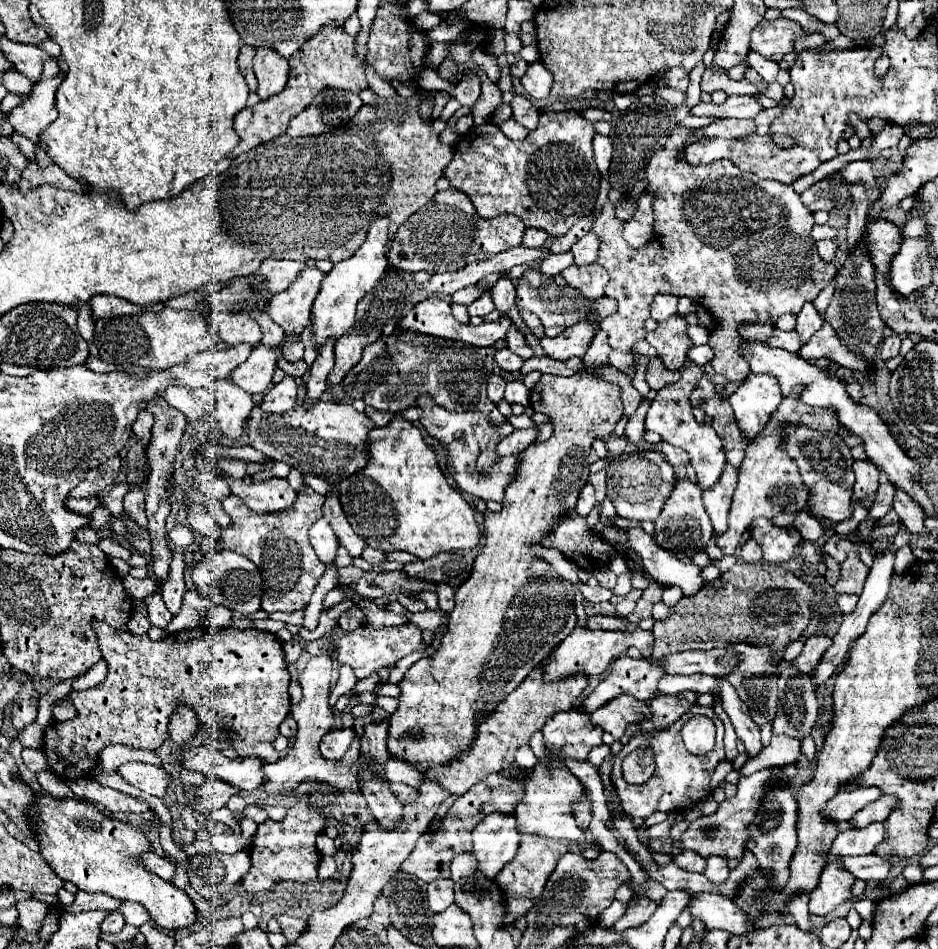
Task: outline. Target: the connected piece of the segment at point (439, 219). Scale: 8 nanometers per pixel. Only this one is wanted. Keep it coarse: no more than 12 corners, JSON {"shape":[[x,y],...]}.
{"shape":[[436,193],[400,225],[392,267],[434,275],[518,247],[526,225]]}

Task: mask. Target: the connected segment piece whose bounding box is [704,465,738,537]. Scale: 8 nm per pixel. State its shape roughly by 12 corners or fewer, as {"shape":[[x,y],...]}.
{"shape":[[726,465],[718,483],[704,491],[714,537],[728,529],[728,509],[738,471]]}

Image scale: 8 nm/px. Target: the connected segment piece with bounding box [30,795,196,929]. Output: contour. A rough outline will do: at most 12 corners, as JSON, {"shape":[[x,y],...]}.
{"shape":[[36,795],[40,853],[80,891],[196,923],[182,889],[144,869],[142,829]]}

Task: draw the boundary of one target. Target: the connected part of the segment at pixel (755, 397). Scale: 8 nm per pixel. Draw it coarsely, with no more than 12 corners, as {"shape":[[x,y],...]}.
{"shape":[[750,373],[728,397],[746,441],[764,431],[782,393],[770,375]]}

